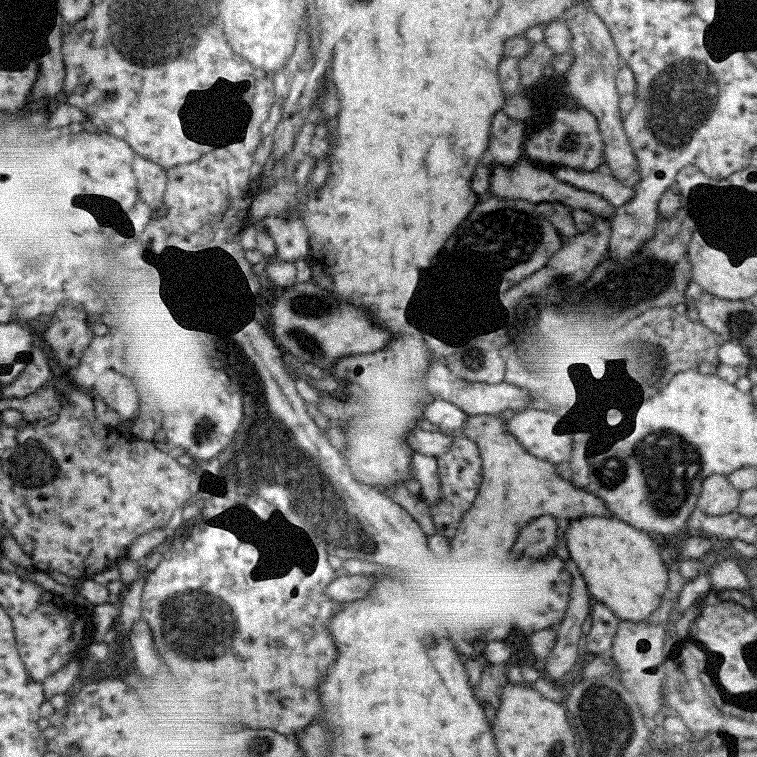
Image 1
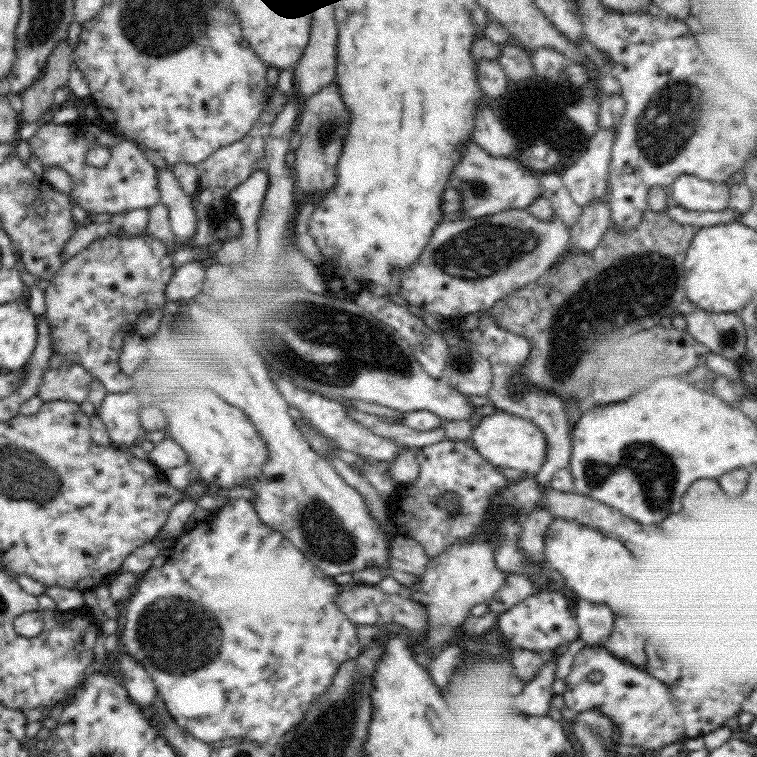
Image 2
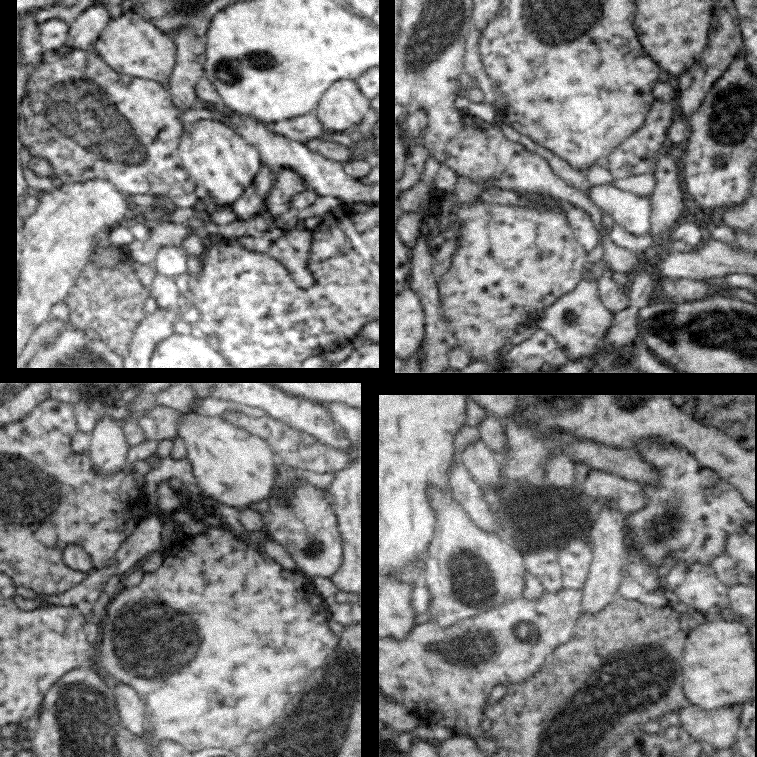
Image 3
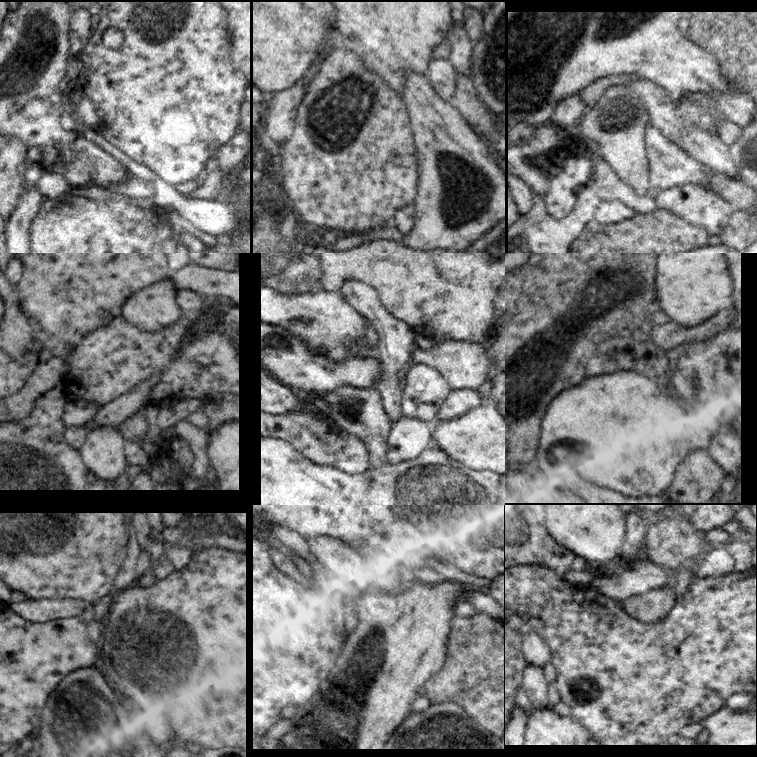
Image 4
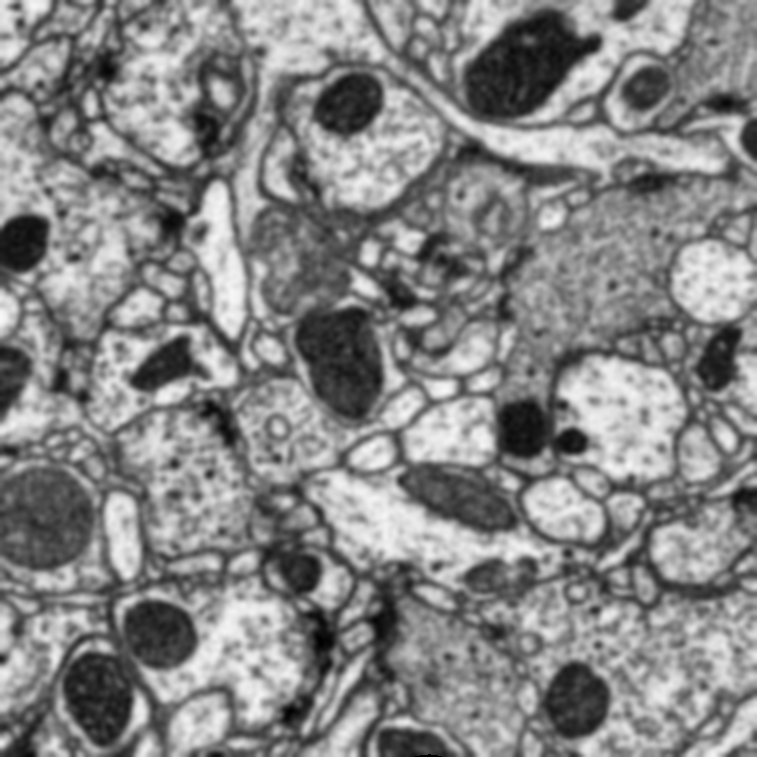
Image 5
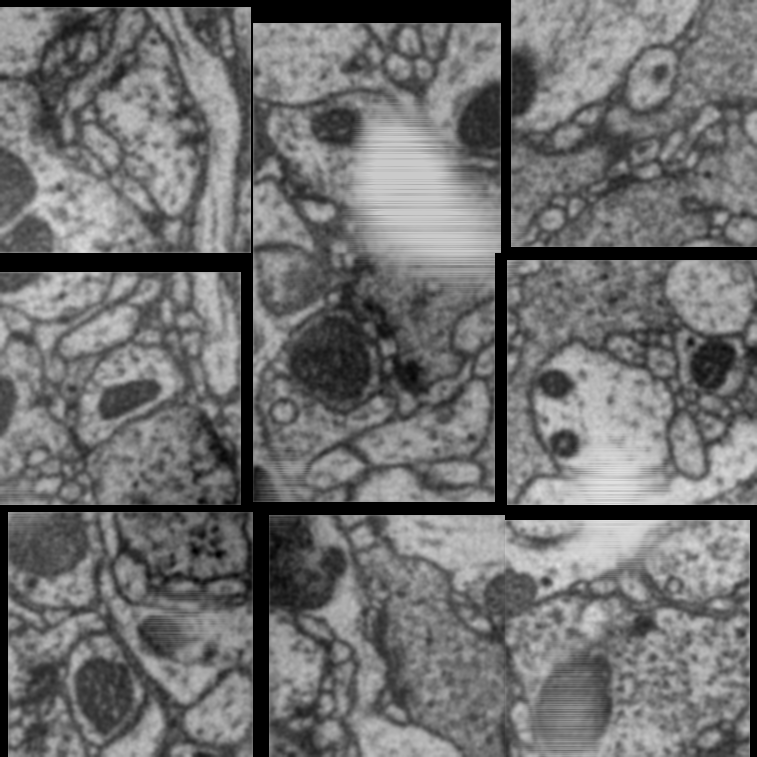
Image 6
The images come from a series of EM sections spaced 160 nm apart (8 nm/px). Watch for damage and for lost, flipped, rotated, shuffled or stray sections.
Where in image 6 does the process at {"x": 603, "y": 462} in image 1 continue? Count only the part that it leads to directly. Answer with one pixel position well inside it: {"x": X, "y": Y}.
{"x": 594, "y": 414}

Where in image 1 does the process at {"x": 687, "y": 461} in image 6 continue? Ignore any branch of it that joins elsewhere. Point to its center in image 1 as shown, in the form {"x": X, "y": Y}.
{"x": 718, "y": 496}

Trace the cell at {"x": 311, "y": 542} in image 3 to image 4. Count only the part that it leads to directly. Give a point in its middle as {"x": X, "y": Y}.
{"x": 342, "y": 564}

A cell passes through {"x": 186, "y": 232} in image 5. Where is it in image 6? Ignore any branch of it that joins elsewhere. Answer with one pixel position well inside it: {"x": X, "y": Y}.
{"x": 205, "y": 75}

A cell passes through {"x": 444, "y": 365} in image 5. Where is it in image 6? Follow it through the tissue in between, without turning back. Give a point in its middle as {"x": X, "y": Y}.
{"x": 477, "y": 328}

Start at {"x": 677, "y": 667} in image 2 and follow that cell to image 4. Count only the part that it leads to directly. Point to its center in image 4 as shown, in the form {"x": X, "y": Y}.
{"x": 652, "y": 607}

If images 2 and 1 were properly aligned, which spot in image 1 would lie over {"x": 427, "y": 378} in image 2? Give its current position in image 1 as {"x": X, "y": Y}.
{"x": 437, "y": 367}

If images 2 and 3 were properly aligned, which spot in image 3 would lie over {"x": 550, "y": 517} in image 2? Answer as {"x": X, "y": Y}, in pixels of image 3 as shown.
{"x": 188, "y": 128}

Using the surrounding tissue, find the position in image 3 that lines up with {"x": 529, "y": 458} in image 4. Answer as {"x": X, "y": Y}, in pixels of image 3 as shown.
{"x": 191, "y": 65}

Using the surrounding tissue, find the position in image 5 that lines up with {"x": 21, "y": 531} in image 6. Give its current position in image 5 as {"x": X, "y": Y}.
{"x": 14, "y": 524}

